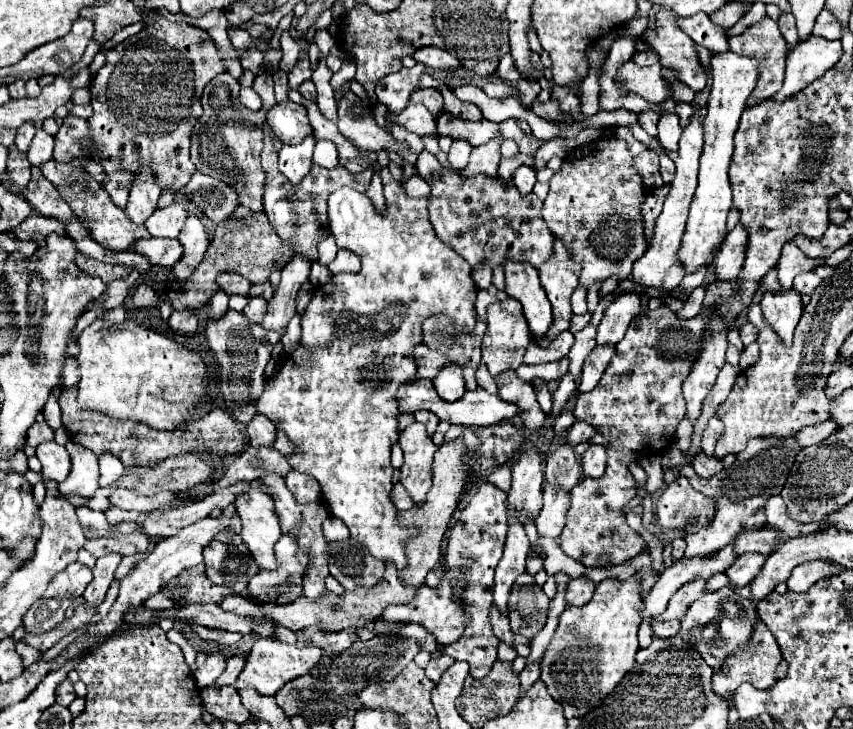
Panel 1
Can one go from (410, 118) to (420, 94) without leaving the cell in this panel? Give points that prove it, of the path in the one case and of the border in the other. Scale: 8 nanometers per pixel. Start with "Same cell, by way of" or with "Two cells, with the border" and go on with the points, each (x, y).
Two cells, with the border (410, 102), (422, 103), (437, 118)

